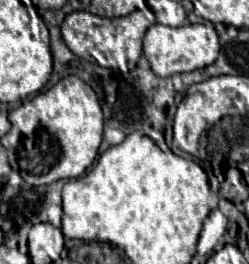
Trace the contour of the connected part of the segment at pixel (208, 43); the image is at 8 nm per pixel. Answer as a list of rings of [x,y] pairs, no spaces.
[[[153,24],[145,38],[143,38],[143,54],[147,56],[151,70],[157,76],[173,76],[181,72],[193,72],[199,68],[205,68],[217,60],[219,54],[219,38],[213,26],[205,24],[187,24],[179,28]]]

